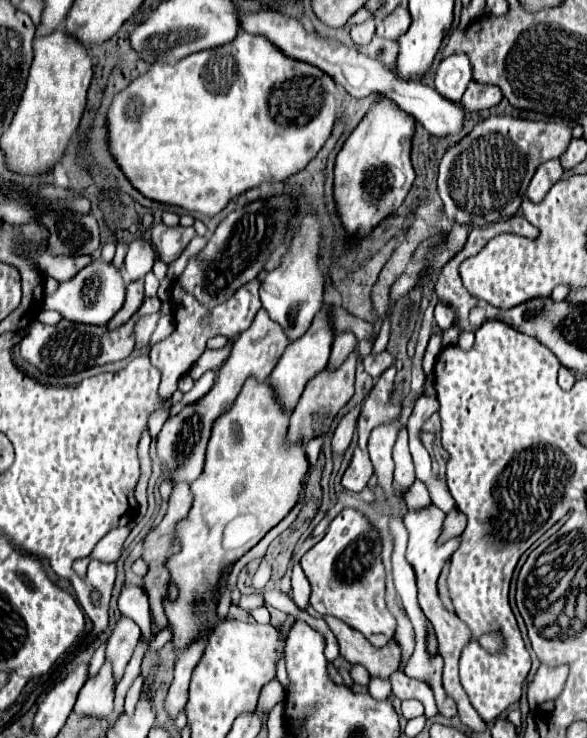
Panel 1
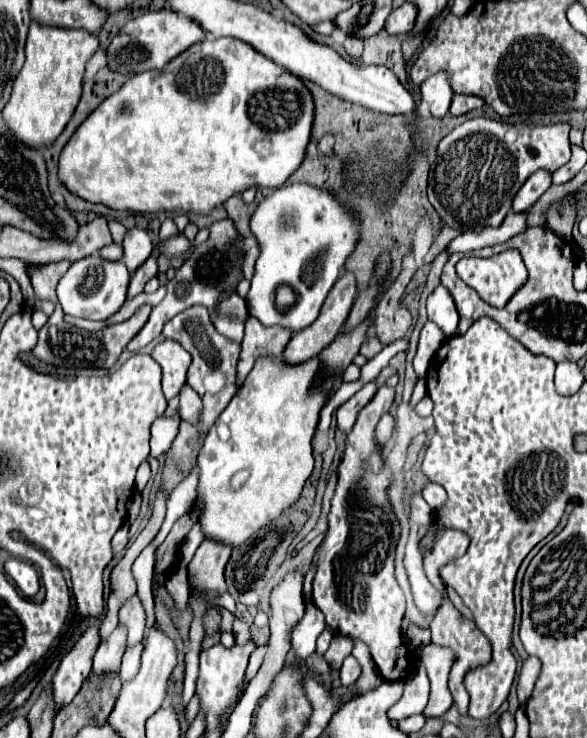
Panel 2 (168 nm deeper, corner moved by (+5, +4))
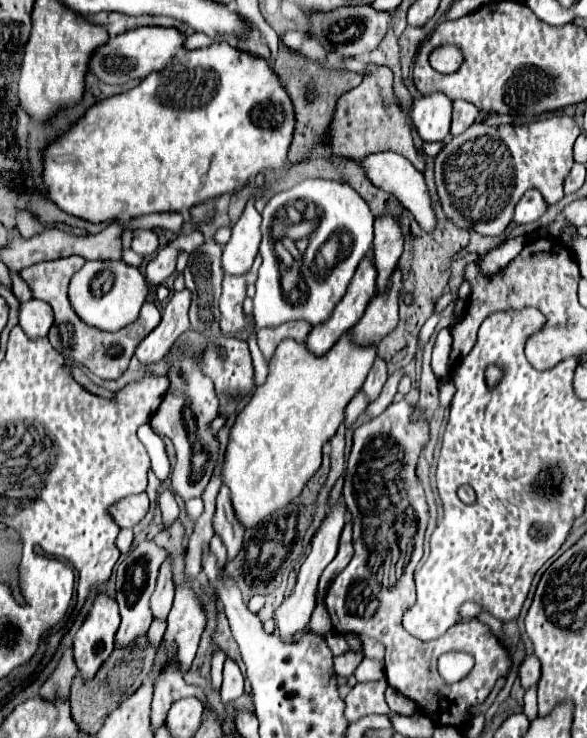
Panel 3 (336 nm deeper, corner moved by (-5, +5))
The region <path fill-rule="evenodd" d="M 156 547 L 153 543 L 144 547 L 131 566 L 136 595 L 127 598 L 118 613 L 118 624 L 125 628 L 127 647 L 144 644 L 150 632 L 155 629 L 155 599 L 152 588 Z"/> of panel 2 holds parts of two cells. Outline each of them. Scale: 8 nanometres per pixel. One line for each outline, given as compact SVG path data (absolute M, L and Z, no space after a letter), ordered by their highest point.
M153 543L144 547L131 566L132 577L134 577L137 588L136 596L140 599L146 614L143 640L141 640L143 644L148 639L150 632L155 629L155 599L153 598L152 588L156 547L157 545L153 545Z
M138 596L125 600L118 613L118 624L125 628L125 643L127 647L135 646L143 640L146 614Z

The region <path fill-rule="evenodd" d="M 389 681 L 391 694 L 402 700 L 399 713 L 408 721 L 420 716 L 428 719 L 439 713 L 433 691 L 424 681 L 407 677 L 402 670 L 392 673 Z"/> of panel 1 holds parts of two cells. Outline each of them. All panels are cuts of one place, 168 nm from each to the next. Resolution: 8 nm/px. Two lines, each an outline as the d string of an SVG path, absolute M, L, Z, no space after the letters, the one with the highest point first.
M396 670L389 677L391 684L391 694L399 700L417 699L424 706L424 716L426 719L436 716L439 711L434 699L433 691L424 681L407 677L404 671Z
M406 699L402 700L401 707L399 713L402 714L407 720L411 720L412 718L418 718L420 716L424 716L424 706L417 699Z

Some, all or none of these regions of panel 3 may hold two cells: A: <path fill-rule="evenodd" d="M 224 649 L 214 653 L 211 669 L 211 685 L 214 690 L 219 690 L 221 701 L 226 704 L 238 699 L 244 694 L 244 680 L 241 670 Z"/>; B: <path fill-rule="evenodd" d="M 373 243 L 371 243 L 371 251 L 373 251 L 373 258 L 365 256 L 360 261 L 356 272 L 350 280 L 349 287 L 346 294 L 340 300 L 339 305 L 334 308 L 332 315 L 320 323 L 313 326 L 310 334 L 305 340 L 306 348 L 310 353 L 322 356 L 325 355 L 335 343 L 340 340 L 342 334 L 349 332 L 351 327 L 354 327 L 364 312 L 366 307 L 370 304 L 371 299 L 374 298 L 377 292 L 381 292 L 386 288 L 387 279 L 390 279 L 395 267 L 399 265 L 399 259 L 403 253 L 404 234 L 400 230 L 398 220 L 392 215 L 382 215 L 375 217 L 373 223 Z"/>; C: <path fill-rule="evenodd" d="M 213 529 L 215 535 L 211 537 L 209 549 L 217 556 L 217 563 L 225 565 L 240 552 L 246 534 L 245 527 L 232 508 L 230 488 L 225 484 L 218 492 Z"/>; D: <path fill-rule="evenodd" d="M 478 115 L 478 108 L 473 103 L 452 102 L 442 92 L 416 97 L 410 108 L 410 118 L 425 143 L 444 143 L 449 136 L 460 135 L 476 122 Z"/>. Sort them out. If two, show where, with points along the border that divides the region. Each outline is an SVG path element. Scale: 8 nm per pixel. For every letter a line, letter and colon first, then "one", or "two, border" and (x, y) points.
A: two, border (227, 657), (222, 667), (222, 682), (219, 690)
B: two, border (373, 258), (372, 261), (376, 269), (377, 291)
C: two, border (215, 534), (218, 535), (224, 544), (228, 560)
D: two, border (453, 102), (450, 117), (451, 135)

